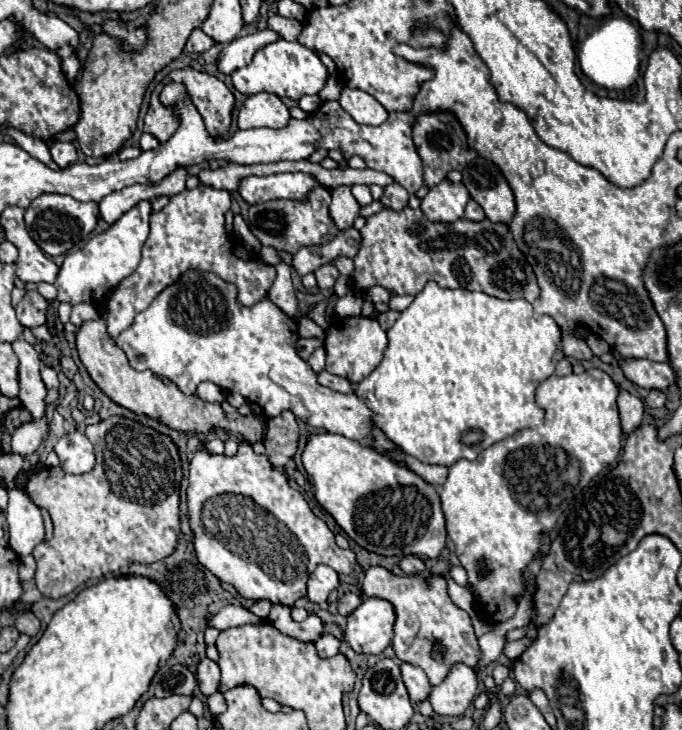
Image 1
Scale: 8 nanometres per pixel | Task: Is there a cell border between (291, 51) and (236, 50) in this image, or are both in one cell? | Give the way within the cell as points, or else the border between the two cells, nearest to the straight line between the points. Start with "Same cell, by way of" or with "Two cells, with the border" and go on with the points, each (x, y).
Two cells, with the border (231, 75), (237, 69), (243, 69), (243, 67), (250, 64), (258, 50), (272, 42), (283, 39)

